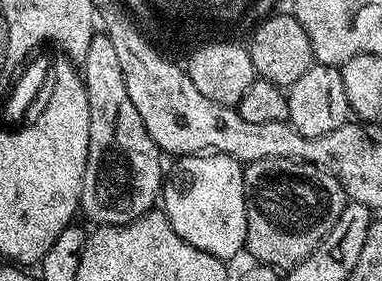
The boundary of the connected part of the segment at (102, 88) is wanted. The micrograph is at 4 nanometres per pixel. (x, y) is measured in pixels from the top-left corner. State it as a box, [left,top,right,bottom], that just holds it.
[79,32,163,226]

